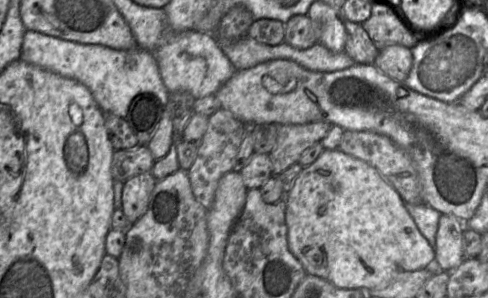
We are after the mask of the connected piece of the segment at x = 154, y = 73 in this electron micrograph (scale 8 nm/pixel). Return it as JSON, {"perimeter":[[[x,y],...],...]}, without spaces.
{"perimeter":[[[26,29],[20,59],[80,82],[90,90],[106,114],[125,118],[133,98],[144,93],[154,95],[163,105],[167,103],[169,92],[161,79],[157,61],[151,52],[139,47],[127,51],[115,50],[102,45],[67,41]]]}

